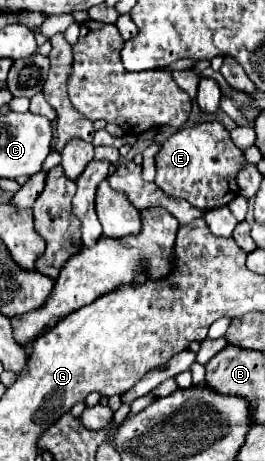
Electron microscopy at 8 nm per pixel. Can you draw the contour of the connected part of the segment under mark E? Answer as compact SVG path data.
M198 123L194 127L182 127L170 135L154 157L156 161L156 185L168 195L186 199L190 205L202 211L228 205L238 195L236 177L244 169L244 155L232 143L230 133L218 123Z

